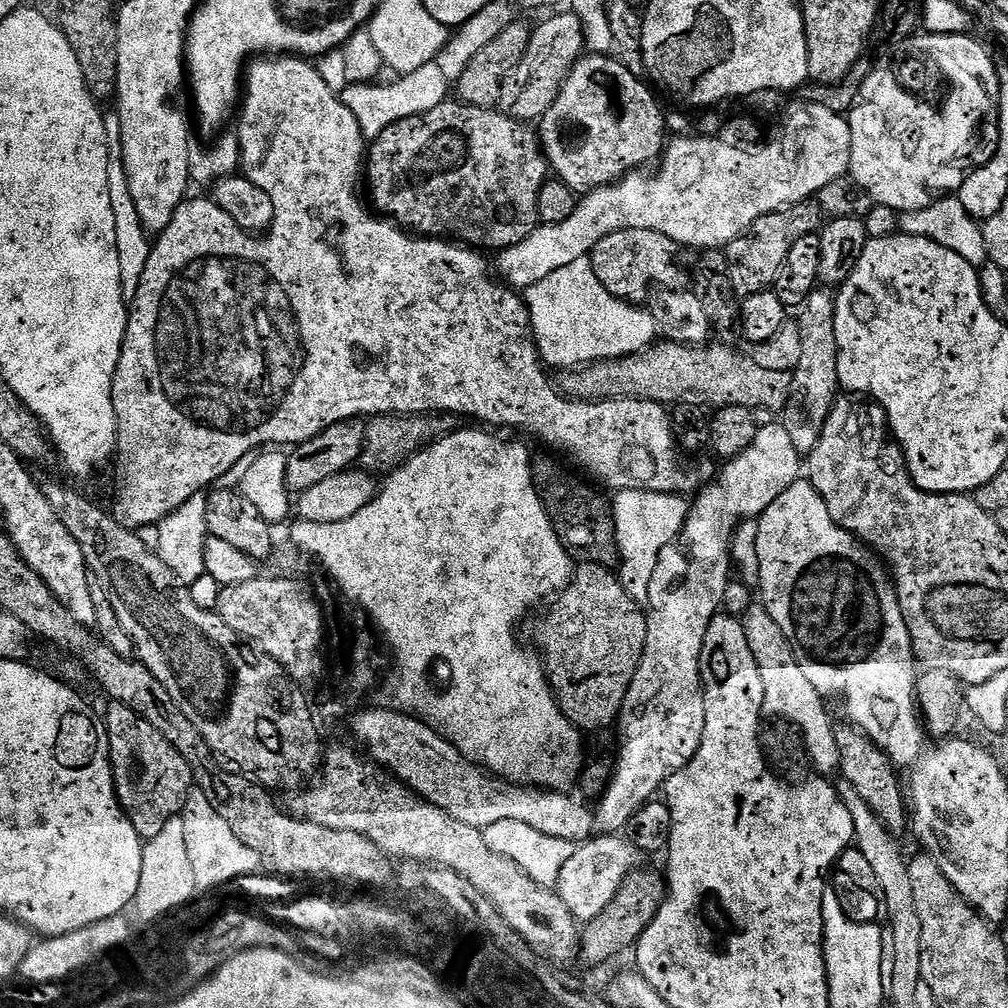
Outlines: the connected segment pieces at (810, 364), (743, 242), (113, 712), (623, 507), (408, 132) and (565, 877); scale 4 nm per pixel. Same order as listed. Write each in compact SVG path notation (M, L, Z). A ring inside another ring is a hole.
M818 288L808 296L806 302L799 309L796 323L802 337L802 353L796 369L792 372L792 393L783 409L781 424L790 437L790 442L800 455L809 456L821 437L822 426L829 417L830 410L835 404L840 390L838 376L838 346L836 334L836 304L833 295L825 289Z
M816 202L792 204L781 212L758 217L738 239L726 246L730 282L737 296L753 296L771 289L775 285L778 270L782 270L782 262L786 262L786 254L790 254L794 247L794 242L798 242L798 238L817 235L821 227L822 213Z
M115 702L109 705L106 723L116 796L124 815L132 823L140 839L147 842L158 838L158 834L166 830L170 821L183 813L193 791L194 768L133 708Z
M626 490L617 491L615 496L616 541L620 547L618 572L632 599L644 602L648 596L648 587L652 584L652 575L656 572L656 563L660 560L660 551L683 532L690 504L683 495L666 492Z
M449 98L443 104L435 106L428 113L420 113L417 116L403 118L383 130L380 137L371 141L366 152L366 196L371 207L379 215L397 223L409 233L425 238L451 238L464 246L471 246L477 250L484 248L496 248L503 250L522 242L540 224L538 214L538 194L542 190L545 180L550 176L550 165L548 157L544 155L540 137L535 131L532 132L527 123L515 120L496 108L479 108L470 106L456 98Z
M600 834L581 843L560 875L558 891L562 902L566 902L566 910L570 910L577 922L598 918L598 914L602 914L606 906L614 902L618 890L629 876L637 871L639 864L636 863L640 859L641 853L635 845L616 834Z

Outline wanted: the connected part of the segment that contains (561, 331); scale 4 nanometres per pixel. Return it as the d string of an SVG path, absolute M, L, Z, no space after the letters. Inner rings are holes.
M588 256L554 270L542 282L526 289L530 332L536 341L541 361L549 369L571 370L600 360L635 356L657 339L657 317L643 307L620 300L594 274Z

